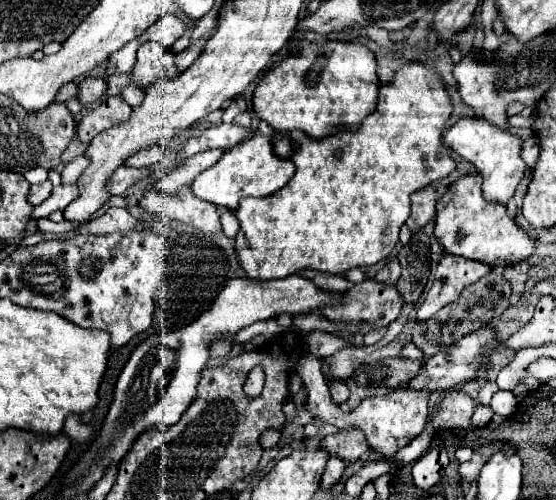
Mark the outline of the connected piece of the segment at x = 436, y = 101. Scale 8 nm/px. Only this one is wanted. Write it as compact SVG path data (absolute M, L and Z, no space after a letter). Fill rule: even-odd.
M405 61L393 75L393 81L379 87L377 109L357 131L337 131L325 139L311 139L303 131L291 131L291 159L295 163L291 181L273 195L241 199L235 209L241 225L235 247L245 273L251 279L287 277L299 269L341 275L347 269L375 265L385 259L399 241L401 225L407 221L409 195L455 169L455 159L443 143L443 131L451 113L453 105L437 69L423 61Z

